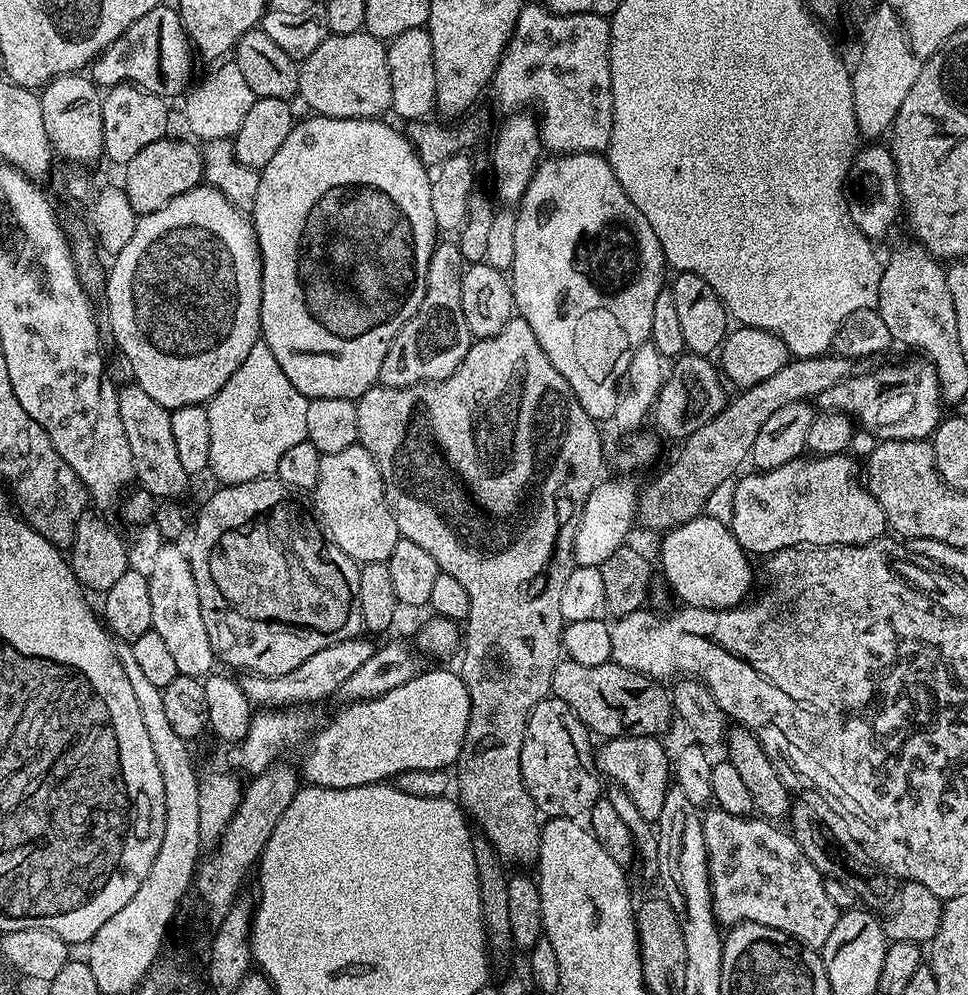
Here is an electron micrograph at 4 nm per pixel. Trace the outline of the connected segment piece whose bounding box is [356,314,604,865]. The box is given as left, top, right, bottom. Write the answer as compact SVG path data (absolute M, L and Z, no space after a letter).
M519 314L513 315L510 322L506 322L506 326L502 326L502 330L498 330L498 334L494 334L485 340L476 340L470 346L470 350L466 354L466 358L462 358L462 362L458 366L454 374L450 374L445 380L433 380L427 384L415 384L414 386L406 386L405 388L388 388L385 384L377 383L375 388L366 390L366 394L362 394L356 401L356 409L358 410L358 434L356 439L358 443L364 447L374 458L374 462L378 462L378 470L382 474L382 482L384 483L384 493L386 494L386 502L388 508L392 511L394 522L398 526L401 537L410 542L415 542L417 546L422 546L422 550L426 550L426 554L430 554L430 558L434 558L434 562L438 562L441 572L450 574L450 578L455 578L460 585L466 590L466 594L470 594L470 614L466 623L462 628L462 651L460 656L460 668L458 674L462 678L462 682L466 686L466 694L470 694L470 718L466 726L466 738L462 742L462 750L460 757L456 759L454 765L454 788L460 791L458 795L459 803L462 805L467 819L473 825L476 824L486 839L493 844L494 850L497 851L500 858L512 864L532 864L535 865L540 859L540 829L542 827L541 813L537 812L534 806L534 798L530 798L530 794L526 790L526 786L522 782L522 766L520 765L520 755L522 754L522 738L526 730L526 722L528 715L533 706L538 702L549 699L552 690L552 679L554 678L554 666L560 663L562 659L562 633L566 621L562 618L562 586L564 585L565 573L560 572L560 564L556 561L556 551L560 548L560 535L564 532L564 527L568 523L571 525L577 519L577 513L586 502L587 496L594 490L596 484L601 479L600 467L604 464L604 444L600 441L600 432L597 421L593 420L590 414L586 414L586 410L582 410L582 402L578 402L578 398L574 394L574 390L570 386L570 382L566 382L566 378L562 378L562 374L558 374L558 370L554 370L554 362L550 362L550 358L546 358L546 350L542 350L542 346L538 342L538 338L534 338L534 330L530 330L530 326Z

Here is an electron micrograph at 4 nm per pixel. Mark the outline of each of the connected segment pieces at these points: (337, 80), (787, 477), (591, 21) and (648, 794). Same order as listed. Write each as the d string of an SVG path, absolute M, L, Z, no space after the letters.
M366 31L354 34L329 34L314 50L314 54L302 61L300 69L299 99L304 99L304 104L317 116L330 118L346 118L347 120L375 120L385 115L392 106L390 98L390 66L388 65L388 49L385 41L374 38Z
M841 454L839 456L822 456L819 458L799 458L786 462L785 465L778 466L776 469L768 471L753 471L753 476L741 475L736 480L736 489L734 490L734 514L732 515L731 530L734 538L741 544L745 552L755 554L757 552L760 558L767 558L772 553L782 550L783 548L799 548L805 544L817 544L818 546L830 546L831 544L874 544L877 543L885 535L888 528L888 519L882 510L882 506L878 506L878 502L873 498L866 487L865 481L862 479L862 472L856 469L856 464L851 460L851 455Z
M525 3L523 10L518 14L514 34L498 62L496 73L492 75L491 92L492 100L501 108L501 113L518 112L525 106L535 109L540 122L540 138L549 153L603 153L610 142L610 130L614 122L609 21L598 14L563 16L551 12L543 3Z
M614 736L605 739L601 743L604 745L598 748L598 764L603 775L624 788L634 798L634 806L638 806L642 818L653 822L659 821L670 787L670 756L664 753L660 742L654 736Z

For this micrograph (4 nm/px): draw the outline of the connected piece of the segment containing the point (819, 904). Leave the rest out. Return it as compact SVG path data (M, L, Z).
M712 806L703 813L708 873L712 879L712 909L721 925L731 926L742 922L758 922L774 930L782 930L800 941L806 948L823 949L826 938L834 931L841 909L830 902L826 894L824 877L802 854L798 842L775 823L752 816L726 814L726 810Z

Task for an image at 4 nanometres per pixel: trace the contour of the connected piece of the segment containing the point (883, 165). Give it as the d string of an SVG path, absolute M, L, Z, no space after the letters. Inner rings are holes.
M872 142L864 146L868 148L861 147L857 151L844 187L848 213L850 218L854 218L854 226L858 226L858 230L862 230L862 234L866 234L873 242L879 242L895 226L896 219L901 219L902 216L896 163L892 157L891 147L884 145L883 148L882 145L880 142Z

